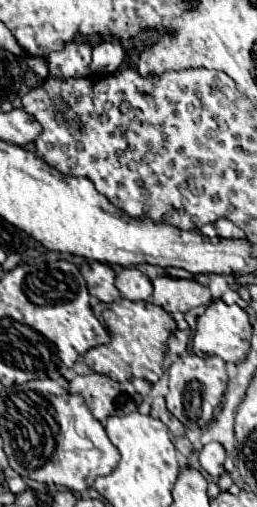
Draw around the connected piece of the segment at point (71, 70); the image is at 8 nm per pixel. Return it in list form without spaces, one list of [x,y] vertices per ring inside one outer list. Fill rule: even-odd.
[[[68,43],[62,51],[48,57],[50,77],[88,77],[92,47],[82,43]]]

